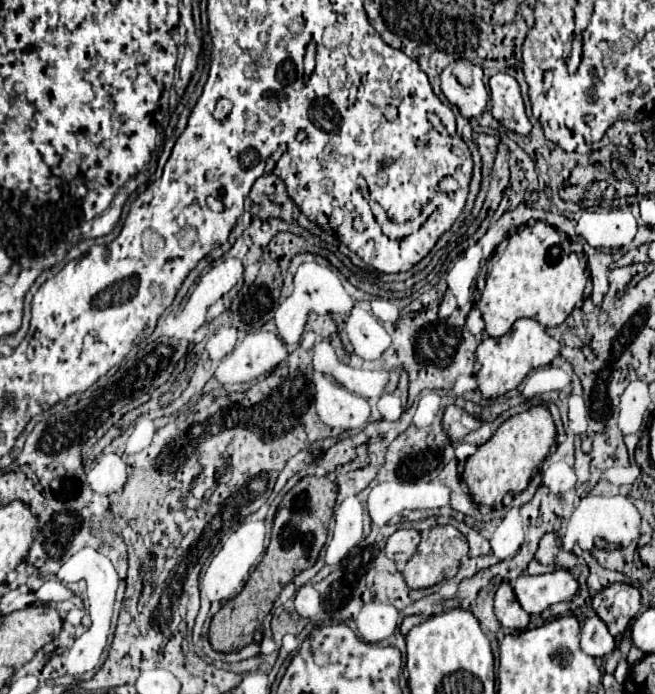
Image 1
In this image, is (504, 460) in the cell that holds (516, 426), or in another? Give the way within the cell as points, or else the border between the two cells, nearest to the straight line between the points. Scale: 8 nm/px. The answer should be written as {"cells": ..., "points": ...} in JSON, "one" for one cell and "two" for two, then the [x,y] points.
{"cells":"one","points":[[507,448]]}

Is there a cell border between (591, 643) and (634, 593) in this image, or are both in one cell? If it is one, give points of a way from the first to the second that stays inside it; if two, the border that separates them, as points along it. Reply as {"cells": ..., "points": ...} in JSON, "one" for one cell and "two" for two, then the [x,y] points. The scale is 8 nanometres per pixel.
{"cells":"two","points":[[592,612],[595,612],[604,621],[604,624],[606,624],[606,626],[608,627],[610,634],[612,634],[612,636],[617,639]]}

